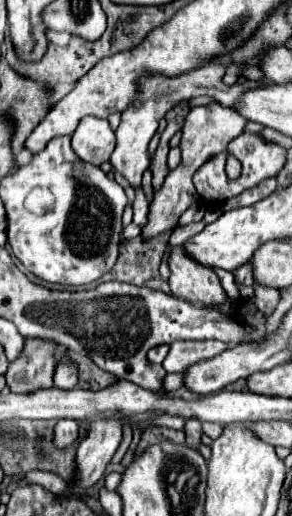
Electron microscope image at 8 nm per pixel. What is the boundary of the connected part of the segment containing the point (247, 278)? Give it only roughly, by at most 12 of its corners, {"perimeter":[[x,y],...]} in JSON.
{"perimeter":[[250,264],[234,270],[236,284],[254,284],[250,274]]}

